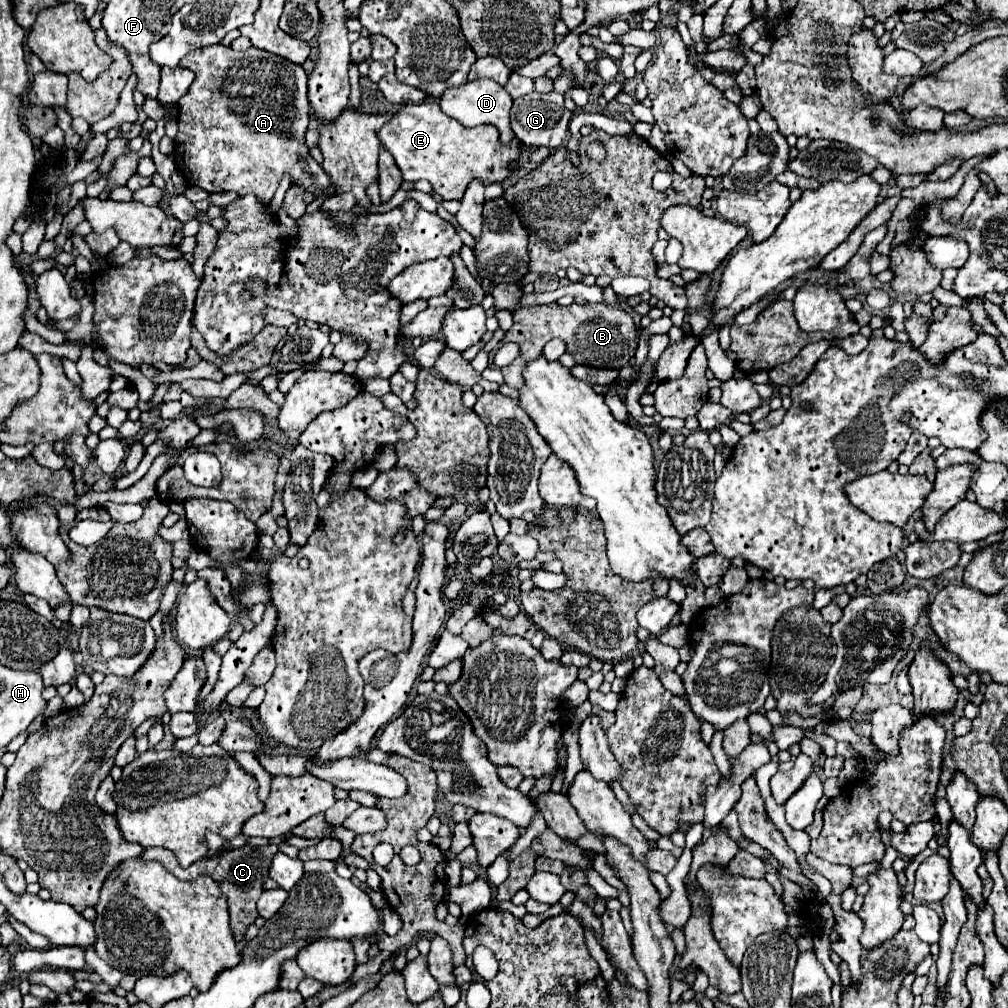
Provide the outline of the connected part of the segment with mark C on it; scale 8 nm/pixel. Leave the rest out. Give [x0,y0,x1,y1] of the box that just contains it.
[176,845,278,941]

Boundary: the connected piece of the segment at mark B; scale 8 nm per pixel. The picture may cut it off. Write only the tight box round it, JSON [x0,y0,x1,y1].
[492,283,636,389]

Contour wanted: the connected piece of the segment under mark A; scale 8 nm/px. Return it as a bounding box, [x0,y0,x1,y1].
[174,43,334,203]

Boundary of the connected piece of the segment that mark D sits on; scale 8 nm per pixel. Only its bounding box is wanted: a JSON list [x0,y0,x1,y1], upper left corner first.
[440,79,516,145]

